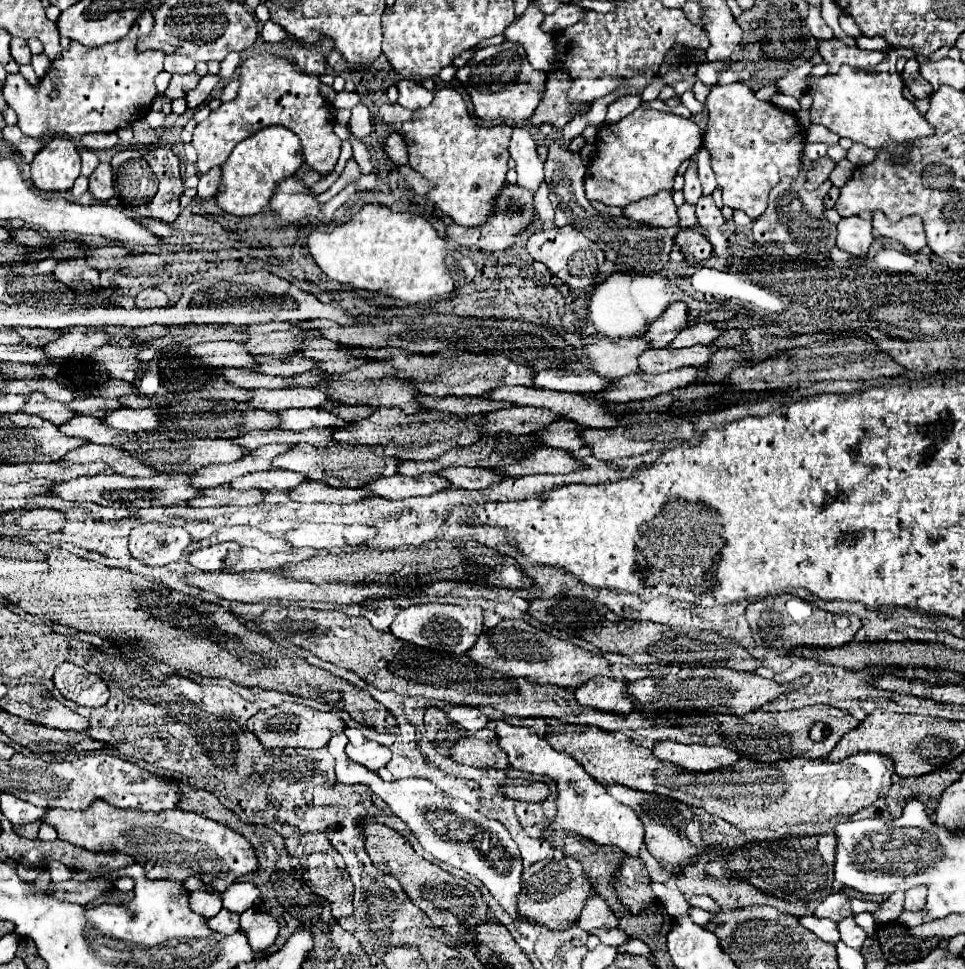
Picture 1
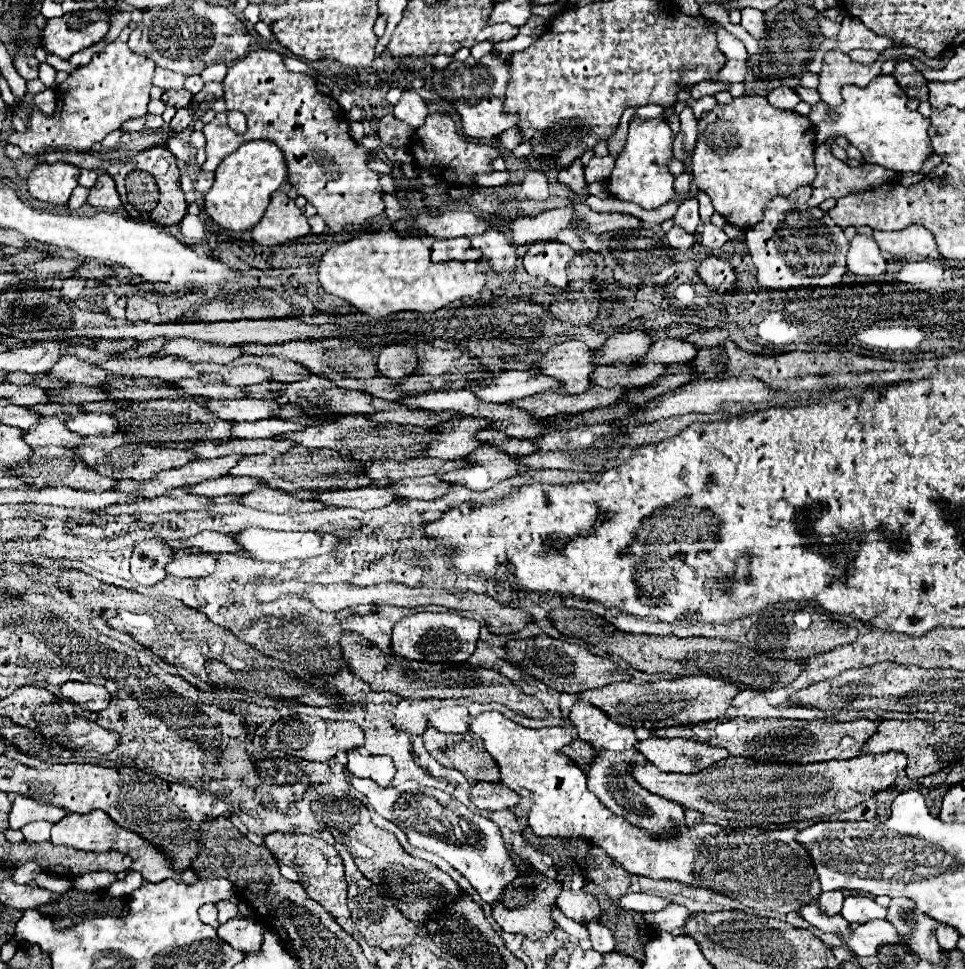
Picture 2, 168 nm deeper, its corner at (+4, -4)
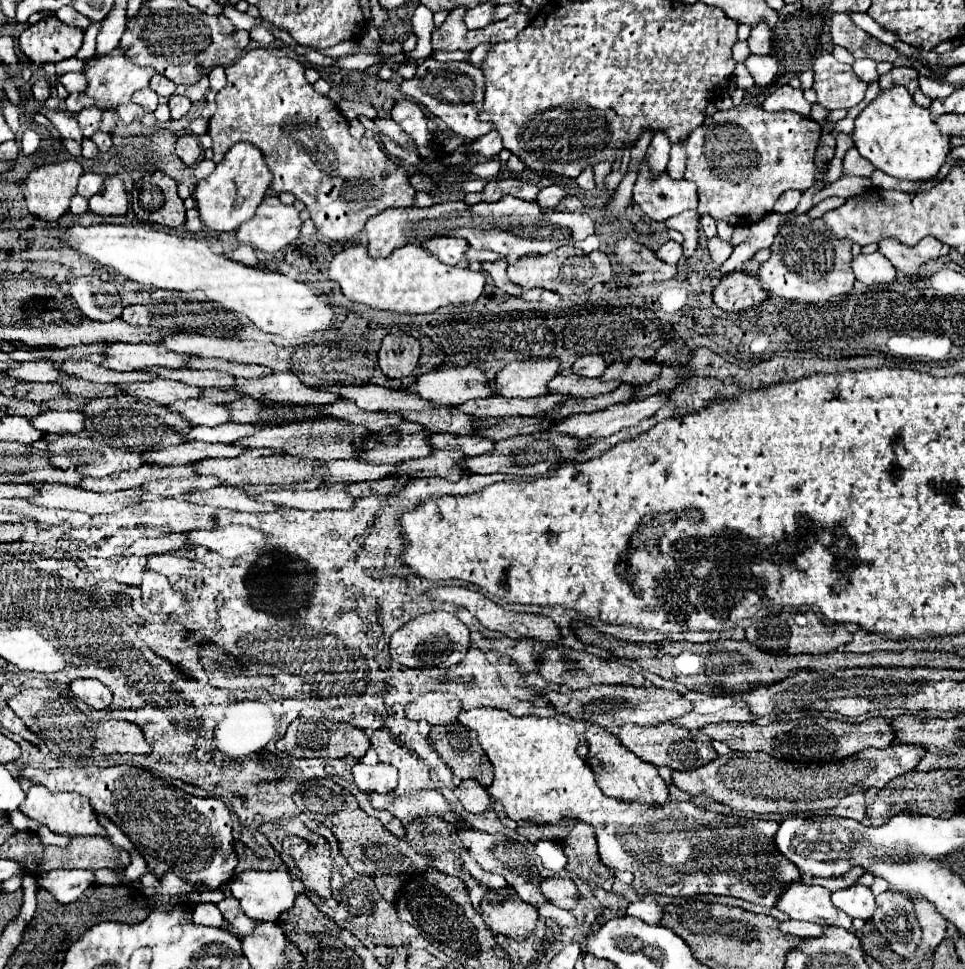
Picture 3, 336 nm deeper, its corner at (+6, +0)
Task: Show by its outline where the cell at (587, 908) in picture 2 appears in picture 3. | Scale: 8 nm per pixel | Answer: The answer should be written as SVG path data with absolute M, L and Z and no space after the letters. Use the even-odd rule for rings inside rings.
M547 878L541 882L541 892L557 908L573 910L579 902L579 890L571 878Z

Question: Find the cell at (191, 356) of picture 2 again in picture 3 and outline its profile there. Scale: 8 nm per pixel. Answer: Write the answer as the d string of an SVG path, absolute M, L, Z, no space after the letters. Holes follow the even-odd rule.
M111 344L103 354L107 360L103 362L105 368L113 370L141 370L153 366L169 366L169 368L183 368L191 358L191 354L173 354L165 350L161 344Z

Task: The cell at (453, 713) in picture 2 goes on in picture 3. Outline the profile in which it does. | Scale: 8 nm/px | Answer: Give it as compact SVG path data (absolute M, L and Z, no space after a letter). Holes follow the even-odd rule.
M423 694L405 708L409 720L427 720L431 726L449 726L457 720L461 712L461 702L455 694Z

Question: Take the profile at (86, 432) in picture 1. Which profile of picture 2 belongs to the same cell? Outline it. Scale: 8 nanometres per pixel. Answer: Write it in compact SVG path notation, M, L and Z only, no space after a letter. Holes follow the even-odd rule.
M49 416L49 418L39 418L39 422L35 426L31 426L29 430L23 430L23 440L31 448L49 446L49 444L71 448L71 446L77 446L79 442L83 442L83 436L71 434L71 430L67 430L59 418Z

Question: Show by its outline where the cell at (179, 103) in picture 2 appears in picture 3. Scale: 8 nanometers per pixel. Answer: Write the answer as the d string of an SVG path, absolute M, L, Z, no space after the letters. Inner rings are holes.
M173 94L167 104L171 108L171 118L173 120L183 118L189 112L189 108L191 108L191 100L187 96L179 96L179 94Z

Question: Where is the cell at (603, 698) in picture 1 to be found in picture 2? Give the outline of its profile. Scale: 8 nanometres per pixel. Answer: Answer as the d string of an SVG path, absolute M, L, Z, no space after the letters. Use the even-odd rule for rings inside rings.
M575 702L569 718L571 718L573 726L577 728L579 740L591 744L595 750L595 758L587 772L587 786L613 814L627 818L633 826L639 826L655 836L669 832L669 830L673 830L673 826L681 826L685 822L681 804L651 794L629 774L629 768L633 764L647 762L645 756L635 750L637 738L635 738L633 730L627 730L625 726L615 726L615 722L607 720L601 710L595 710L595 708L587 706L585 702Z

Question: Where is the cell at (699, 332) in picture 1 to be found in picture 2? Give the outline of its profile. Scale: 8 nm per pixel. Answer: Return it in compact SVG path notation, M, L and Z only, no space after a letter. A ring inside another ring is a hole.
M657 340L655 346L649 348L649 352L637 360L637 364L685 364L693 360L697 354L697 348L689 342L681 340Z

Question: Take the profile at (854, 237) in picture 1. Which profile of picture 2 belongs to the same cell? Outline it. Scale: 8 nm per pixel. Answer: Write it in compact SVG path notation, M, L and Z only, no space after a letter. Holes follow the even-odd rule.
M857 234L851 240L851 248L847 252L847 268L851 274L865 276L869 280L885 274L887 260L883 258L879 246L871 236Z

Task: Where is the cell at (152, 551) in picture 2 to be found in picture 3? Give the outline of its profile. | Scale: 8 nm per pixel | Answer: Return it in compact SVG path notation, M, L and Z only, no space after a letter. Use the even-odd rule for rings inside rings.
M143 570L143 580L141 580L141 592L145 602L149 604L147 608L151 612L163 612L163 614L185 614L187 606L183 600L177 598L177 594L171 590L169 582L165 576L153 572L153 570Z

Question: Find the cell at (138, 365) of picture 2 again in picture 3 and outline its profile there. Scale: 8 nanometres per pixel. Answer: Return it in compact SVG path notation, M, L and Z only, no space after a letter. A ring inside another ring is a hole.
M63 362L61 370L65 370L71 376L89 380L89 382L109 382L109 384L127 384L127 382L139 382L139 380L147 380L153 378L157 374L153 372L115 372L109 370L101 364L93 364L93 362Z

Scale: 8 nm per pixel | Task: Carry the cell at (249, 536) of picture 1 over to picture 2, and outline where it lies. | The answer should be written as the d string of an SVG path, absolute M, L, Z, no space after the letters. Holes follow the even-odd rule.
M199 532L197 536L185 542L185 548L195 548L199 552L209 552L209 554L221 554L221 552L245 554L229 534L219 534L219 532Z

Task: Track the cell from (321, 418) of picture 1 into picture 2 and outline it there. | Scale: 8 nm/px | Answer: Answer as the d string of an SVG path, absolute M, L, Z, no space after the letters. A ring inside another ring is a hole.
M265 418L257 422L243 422L243 424L233 424L229 438L231 440L241 440L241 438L275 438L277 434L285 434L291 430L301 430L303 426L289 422L289 420L279 420L279 418Z

